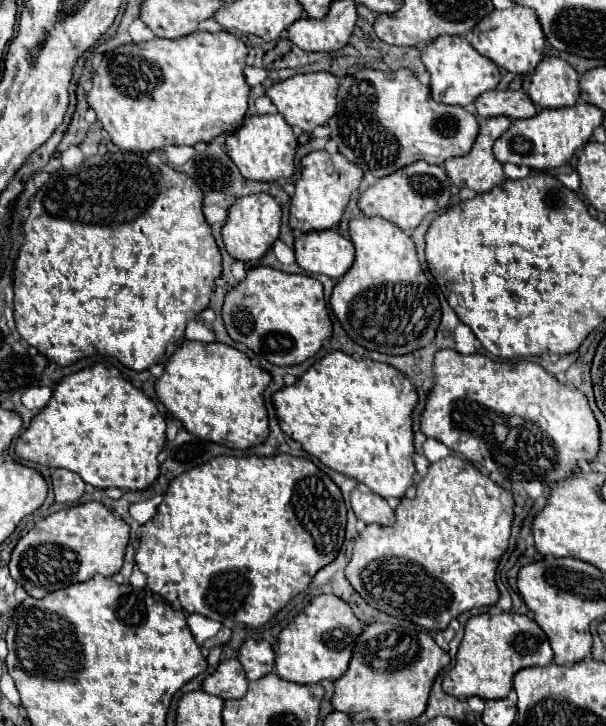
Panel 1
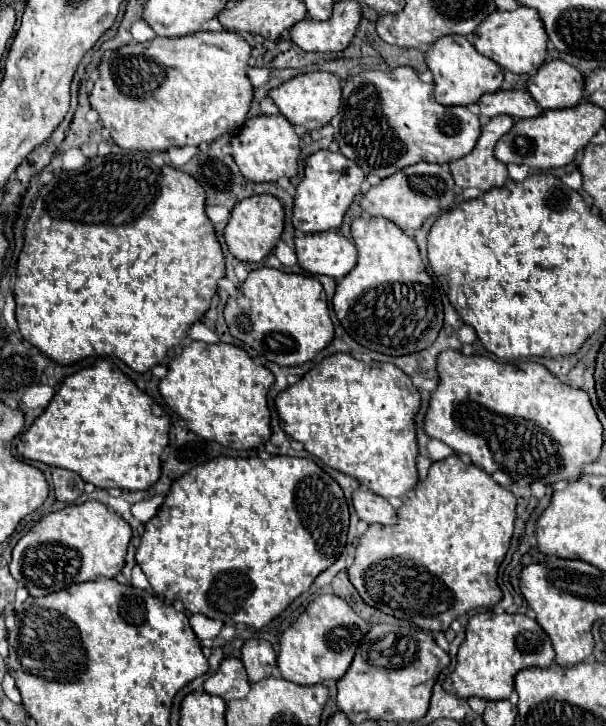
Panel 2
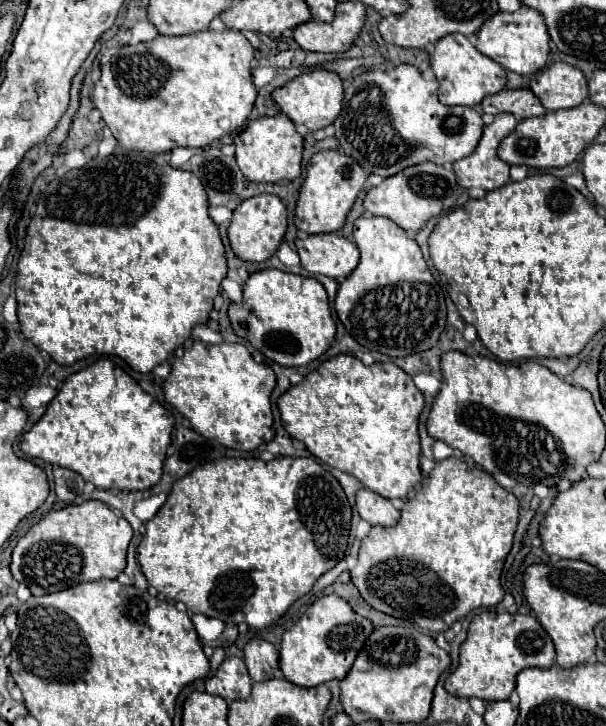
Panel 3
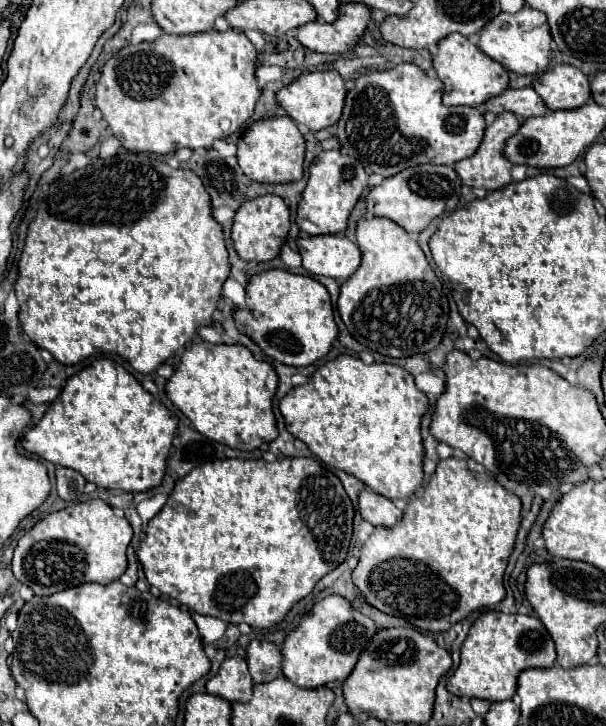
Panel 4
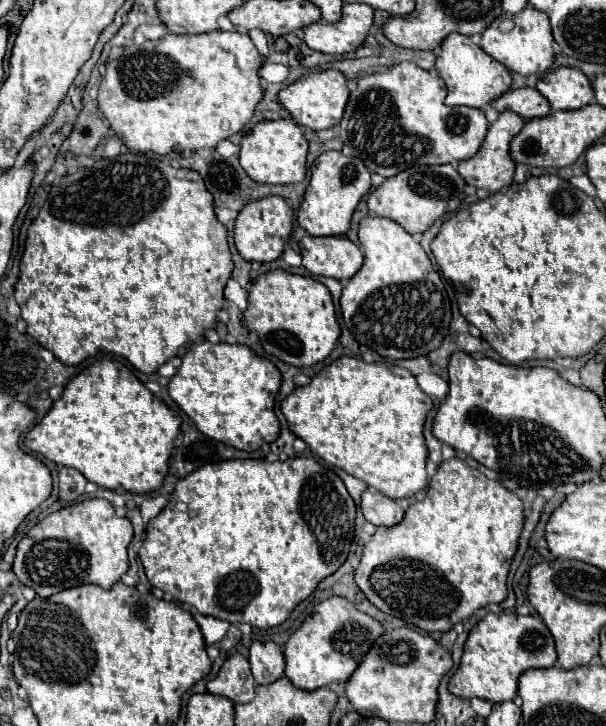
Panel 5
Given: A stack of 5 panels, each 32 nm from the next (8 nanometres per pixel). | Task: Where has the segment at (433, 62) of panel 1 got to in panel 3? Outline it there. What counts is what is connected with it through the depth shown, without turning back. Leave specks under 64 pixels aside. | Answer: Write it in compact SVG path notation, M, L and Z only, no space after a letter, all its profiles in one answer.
M450 34L436 42L430 50L430 66L438 80L438 100L446 106L476 106L484 96L496 94L504 88L506 72L488 56L480 54L476 46L462 34Z

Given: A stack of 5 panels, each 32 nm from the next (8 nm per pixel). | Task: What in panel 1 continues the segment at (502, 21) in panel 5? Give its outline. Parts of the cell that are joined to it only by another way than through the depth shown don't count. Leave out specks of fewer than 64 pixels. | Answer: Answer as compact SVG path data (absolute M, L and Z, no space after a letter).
M512 6L506 10L492 10L484 20L480 20L470 36L470 44L496 66L512 74L528 74L542 60L542 48L546 44L540 22L530 8Z

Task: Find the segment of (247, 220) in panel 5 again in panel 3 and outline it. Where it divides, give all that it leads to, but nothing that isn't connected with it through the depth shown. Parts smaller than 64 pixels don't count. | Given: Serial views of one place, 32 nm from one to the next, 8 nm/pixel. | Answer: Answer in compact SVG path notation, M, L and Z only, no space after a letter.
M260 194L260 196L252 196L248 200L242 200L230 220L230 226L226 230L228 240L230 240L230 248L232 252L246 262L252 260L268 260L280 246L286 226L288 226L288 214L286 214L286 206L282 204L282 200L274 194Z

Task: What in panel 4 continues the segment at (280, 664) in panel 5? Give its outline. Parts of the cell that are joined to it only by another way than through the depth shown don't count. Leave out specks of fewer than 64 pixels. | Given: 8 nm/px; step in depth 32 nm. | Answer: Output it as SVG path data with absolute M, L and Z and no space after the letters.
M252 640L246 648L246 662L254 682L268 682L280 676L280 650L266 640Z

